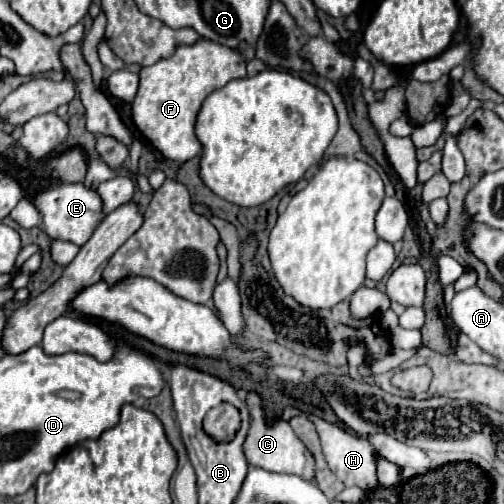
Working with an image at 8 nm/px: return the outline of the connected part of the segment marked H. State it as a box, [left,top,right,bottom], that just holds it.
[305,414,377,490]

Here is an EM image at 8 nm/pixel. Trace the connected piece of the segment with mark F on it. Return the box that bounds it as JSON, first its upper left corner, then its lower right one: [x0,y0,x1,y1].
[133,38,245,162]

